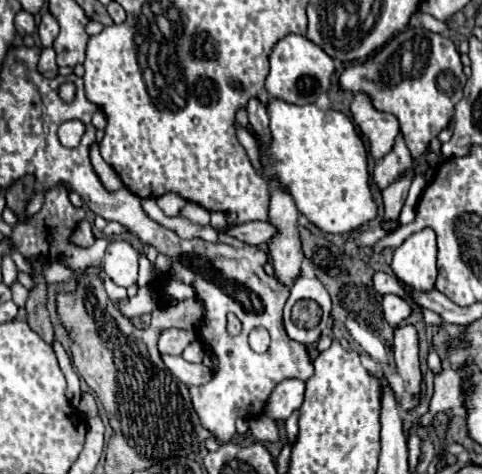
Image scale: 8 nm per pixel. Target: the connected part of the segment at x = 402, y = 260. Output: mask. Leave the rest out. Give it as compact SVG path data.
M433 229L413 233L393 251L391 269L401 283L415 291L433 289L437 279L437 241Z

